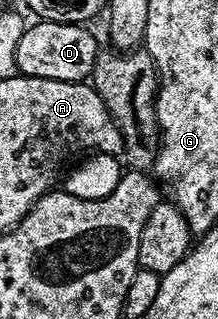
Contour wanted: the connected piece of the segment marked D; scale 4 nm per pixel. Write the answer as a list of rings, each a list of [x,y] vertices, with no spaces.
[[[36,20],[25,29],[16,49],[16,69],[25,78],[49,78],[63,82],[83,82],[91,75],[98,45],[89,27],[74,22]]]

